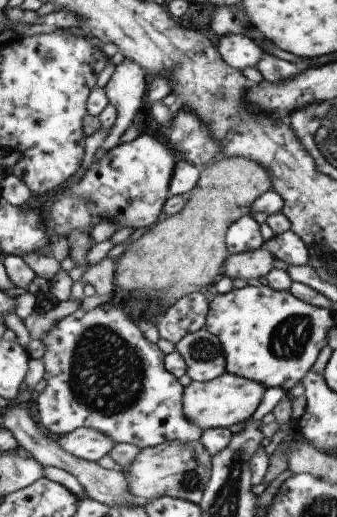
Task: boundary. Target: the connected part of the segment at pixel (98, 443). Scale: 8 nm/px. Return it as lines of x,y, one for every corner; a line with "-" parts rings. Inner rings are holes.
80,428
72,433
58,437
59,444
64,451
74,454
86,461
98,461
110,454
116,446
106,434
92,428

